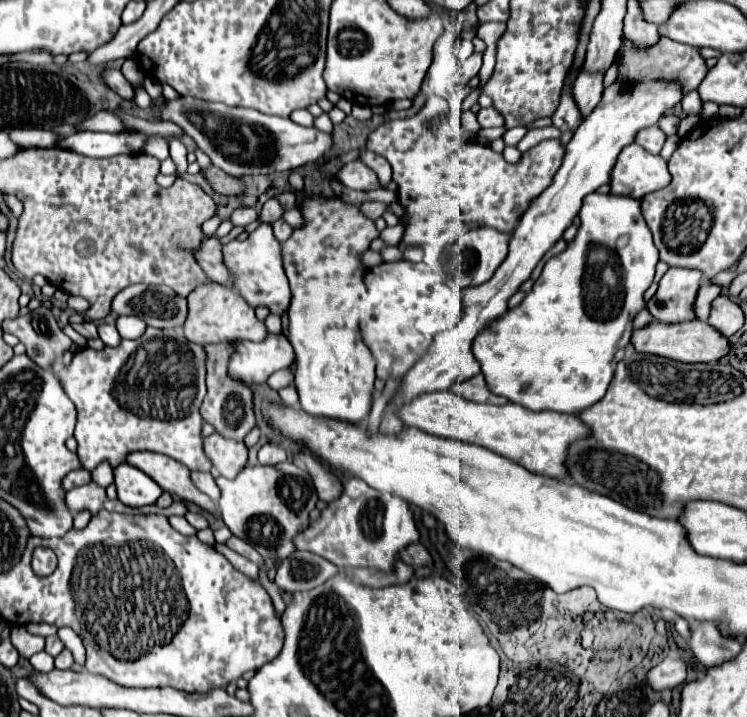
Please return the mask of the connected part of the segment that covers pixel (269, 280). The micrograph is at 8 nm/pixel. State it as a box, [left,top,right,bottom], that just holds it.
[223,223,291,315]

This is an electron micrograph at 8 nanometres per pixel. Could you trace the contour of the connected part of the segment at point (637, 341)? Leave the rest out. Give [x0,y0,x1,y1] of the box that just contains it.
[631,319,729,363]

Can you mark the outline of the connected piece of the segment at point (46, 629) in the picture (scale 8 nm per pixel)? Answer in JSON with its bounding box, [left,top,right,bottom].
[27,623,57,637]

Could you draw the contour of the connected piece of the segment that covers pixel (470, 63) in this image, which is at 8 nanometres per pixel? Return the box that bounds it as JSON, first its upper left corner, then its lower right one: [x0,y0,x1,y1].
[459,53,481,85]

